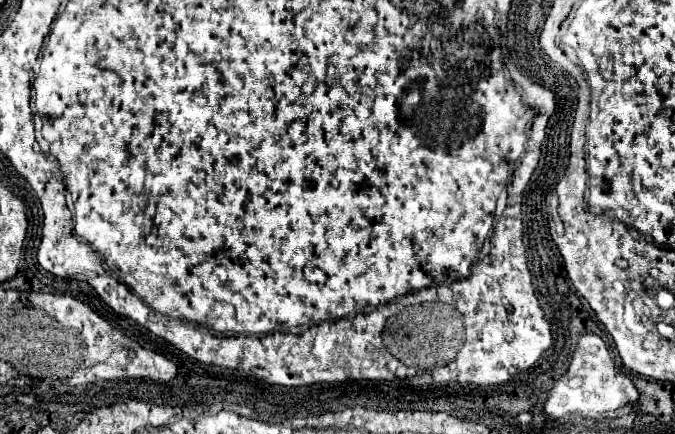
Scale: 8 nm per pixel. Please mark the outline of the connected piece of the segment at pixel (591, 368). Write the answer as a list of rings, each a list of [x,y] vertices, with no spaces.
[[[584,332],[576,344],[572,362],[568,370],[554,382],[548,392],[548,398],[542,406],[542,412],[550,418],[562,418],[572,412],[580,412],[584,416],[604,416],[622,408],[624,404],[634,404],[640,398],[634,382],[614,368],[614,360],[604,340],[596,334]]]

